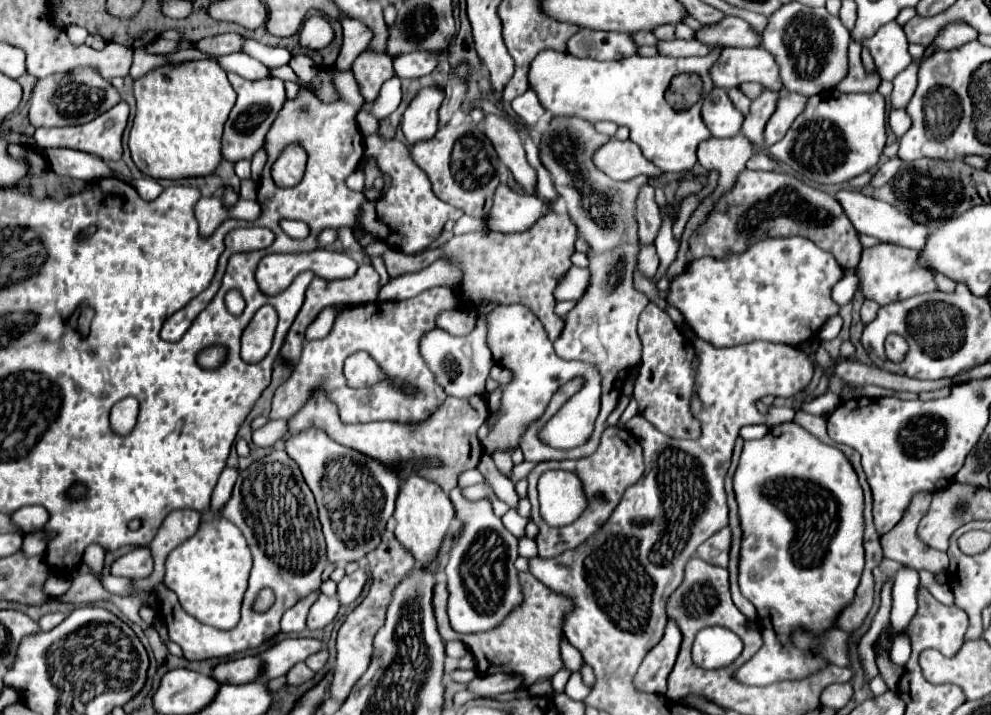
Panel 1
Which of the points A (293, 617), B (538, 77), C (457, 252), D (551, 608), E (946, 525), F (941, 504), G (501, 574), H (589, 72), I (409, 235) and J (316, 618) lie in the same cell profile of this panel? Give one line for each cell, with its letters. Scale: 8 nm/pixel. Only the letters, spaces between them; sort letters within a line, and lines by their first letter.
A
B H
C
D
E F
G
I
J

